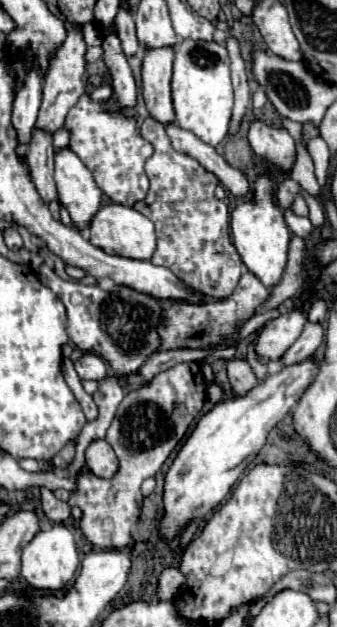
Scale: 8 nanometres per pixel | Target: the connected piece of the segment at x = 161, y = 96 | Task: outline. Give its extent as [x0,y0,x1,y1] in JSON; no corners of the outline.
[142,50,174,124]

